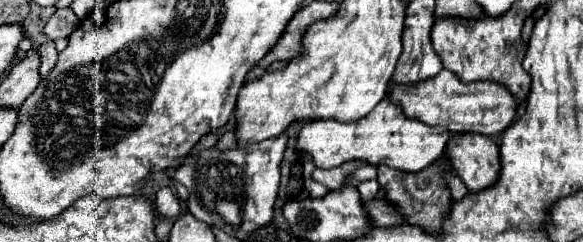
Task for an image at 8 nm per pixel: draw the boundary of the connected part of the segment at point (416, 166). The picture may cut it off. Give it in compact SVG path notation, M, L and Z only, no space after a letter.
M384 98L382 104L354 124L342 124L336 120L314 120L306 124L298 134L298 152L308 152L318 168L334 168L342 162L364 160L376 166L386 164L404 172L420 172L440 160L448 138L450 132L446 132L446 128L434 128L418 120L408 120L398 106Z

